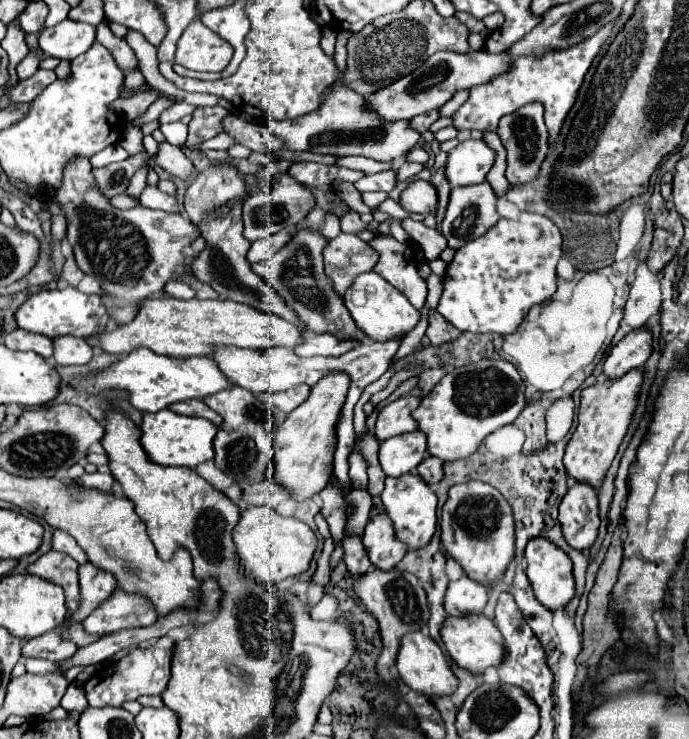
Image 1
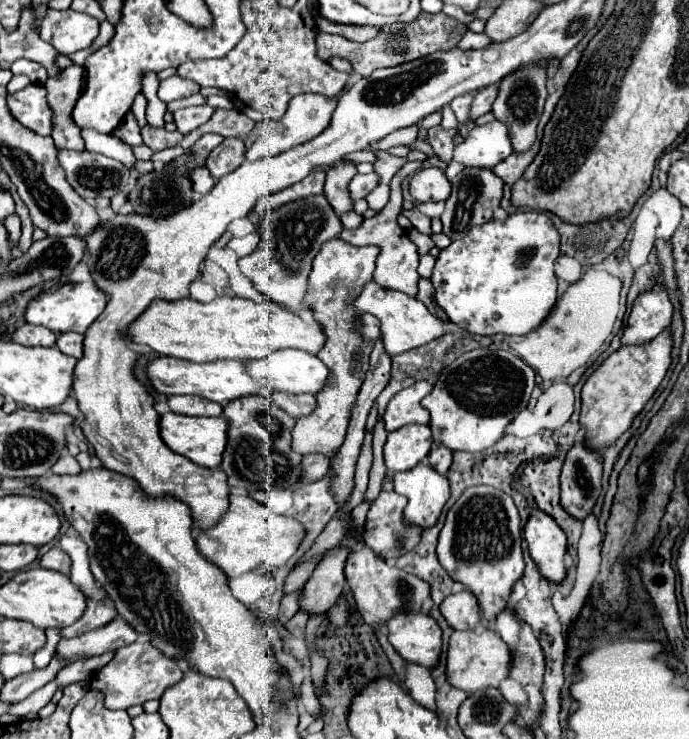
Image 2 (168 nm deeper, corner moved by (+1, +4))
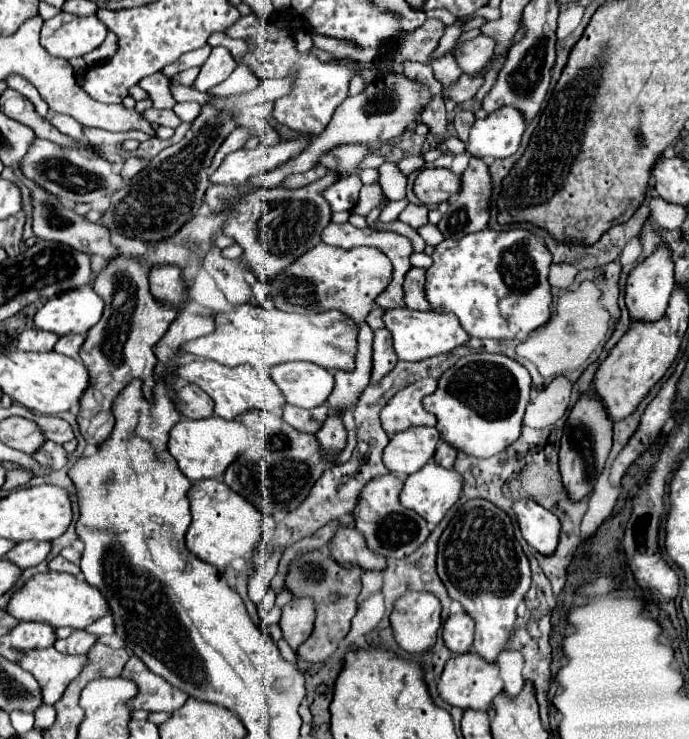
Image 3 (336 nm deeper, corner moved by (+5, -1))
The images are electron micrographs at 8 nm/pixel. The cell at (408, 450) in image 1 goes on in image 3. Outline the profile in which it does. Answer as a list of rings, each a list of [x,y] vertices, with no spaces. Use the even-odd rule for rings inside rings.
[[[411,427],[395,433],[383,451],[383,463],[391,473],[411,475],[435,453],[439,431],[435,427]]]

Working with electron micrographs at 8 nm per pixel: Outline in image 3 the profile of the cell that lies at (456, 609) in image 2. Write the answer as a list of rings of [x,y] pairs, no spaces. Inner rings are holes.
[[[467,613],[451,615],[443,625],[445,647],[453,653],[469,653],[473,641],[473,621]]]

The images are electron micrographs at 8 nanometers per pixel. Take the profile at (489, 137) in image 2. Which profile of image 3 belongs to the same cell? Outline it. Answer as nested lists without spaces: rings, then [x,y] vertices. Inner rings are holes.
[[[501,107],[485,119],[477,119],[471,127],[467,153],[481,159],[509,157],[519,149],[523,131],[527,129],[525,117],[517,109]]]

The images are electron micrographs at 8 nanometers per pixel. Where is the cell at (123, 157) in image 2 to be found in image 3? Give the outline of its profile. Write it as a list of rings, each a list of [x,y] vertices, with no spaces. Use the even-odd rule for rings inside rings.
[[[51,115],[49,121],[51,121],[53,127],[57,127],[61,133],[65,133],[69,137],[75,137],[75,139],[81,139],[83,137],[83,125],[79,125],[73,117],[67,117],[67,115]]]

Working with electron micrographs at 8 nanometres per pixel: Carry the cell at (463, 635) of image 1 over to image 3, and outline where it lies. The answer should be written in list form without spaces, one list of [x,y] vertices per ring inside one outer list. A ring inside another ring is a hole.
[[[465,653],[465,655],[455,655],[447,661],[443,675],[437,683],[439,697],[459,709],[475,709],[475,711],[489,711],[493,697],[503,691],[503,681],[499,677],[499,667],[497,663],[483,661],[483,657],[475,653]]]

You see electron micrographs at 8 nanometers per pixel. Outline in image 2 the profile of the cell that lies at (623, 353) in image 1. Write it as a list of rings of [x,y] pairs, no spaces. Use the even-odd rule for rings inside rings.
[[[655,284],[635,300],[629,320],[623,328],[621,346],[643,346],[651,342],[669,326],[671,314],[673,306],[663,284]]]

